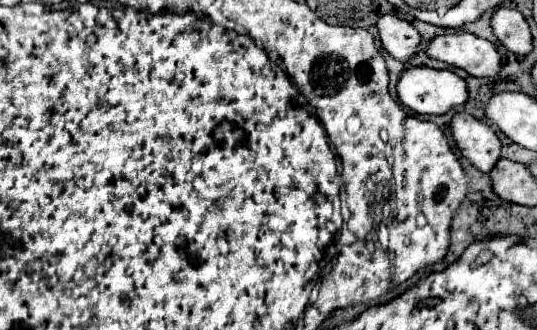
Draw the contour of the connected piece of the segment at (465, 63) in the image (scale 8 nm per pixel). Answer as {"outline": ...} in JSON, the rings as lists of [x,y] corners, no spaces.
{"outline":[[[471,33],[435,37],[427,45],[427,55],[451,67],[459,67],[473,77],[495,77],[503,65],[497,45]]]}

